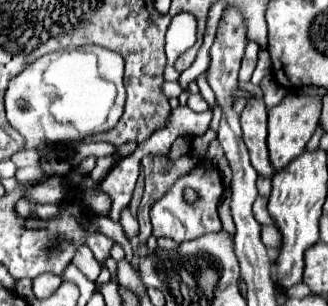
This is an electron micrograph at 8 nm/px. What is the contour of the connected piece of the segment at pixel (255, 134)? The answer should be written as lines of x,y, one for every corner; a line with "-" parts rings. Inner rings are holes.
251,98
241,112
241,128
243,128
243,142
251,156
251,166
257,170
259,176
271,178
275,174
269,150
267,150
267,106
259,98

